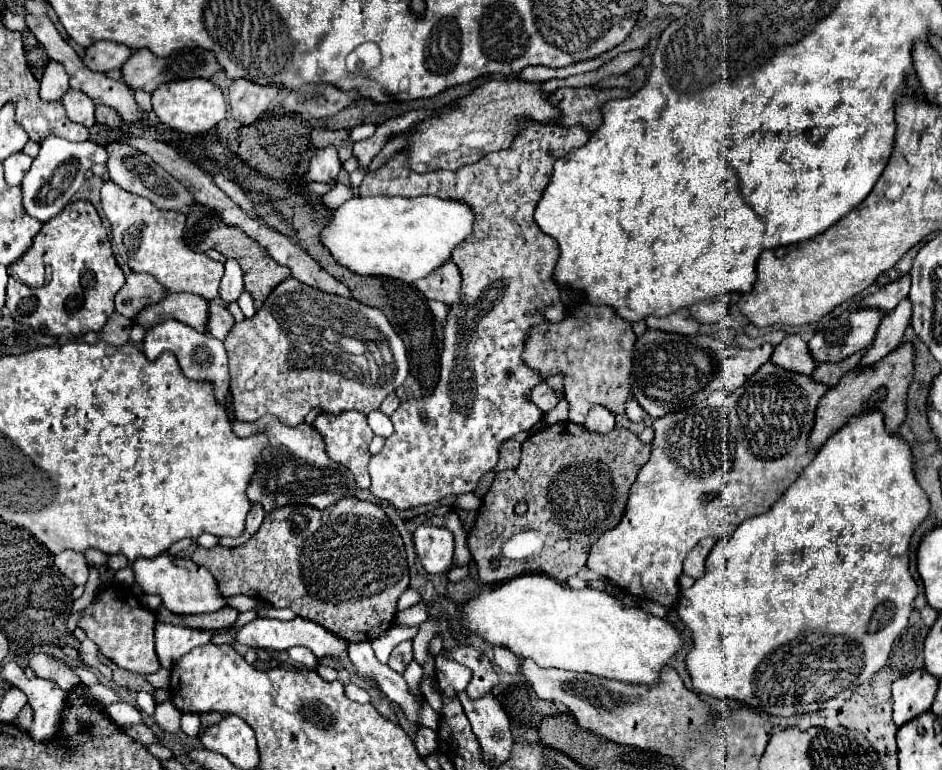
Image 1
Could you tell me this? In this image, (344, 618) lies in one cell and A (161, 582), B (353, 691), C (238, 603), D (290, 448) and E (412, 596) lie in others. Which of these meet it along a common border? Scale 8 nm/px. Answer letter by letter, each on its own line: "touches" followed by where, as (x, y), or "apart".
A: touches (210, 574)
B: apart
C: touches (243, 594)
D: touches (311, 504)
E: touches (398, 599)

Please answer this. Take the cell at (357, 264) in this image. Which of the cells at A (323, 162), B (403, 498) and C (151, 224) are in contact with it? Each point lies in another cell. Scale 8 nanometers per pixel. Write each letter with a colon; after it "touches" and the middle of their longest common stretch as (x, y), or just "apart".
A: apart
B: touches (440, 198)
C: apart

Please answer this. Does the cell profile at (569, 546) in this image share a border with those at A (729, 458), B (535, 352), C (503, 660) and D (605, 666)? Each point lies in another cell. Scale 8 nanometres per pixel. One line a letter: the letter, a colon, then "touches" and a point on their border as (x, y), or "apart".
A: touches (625, 506)
B: touches (575, 422)
C: apart
D: touches (531, 572)

